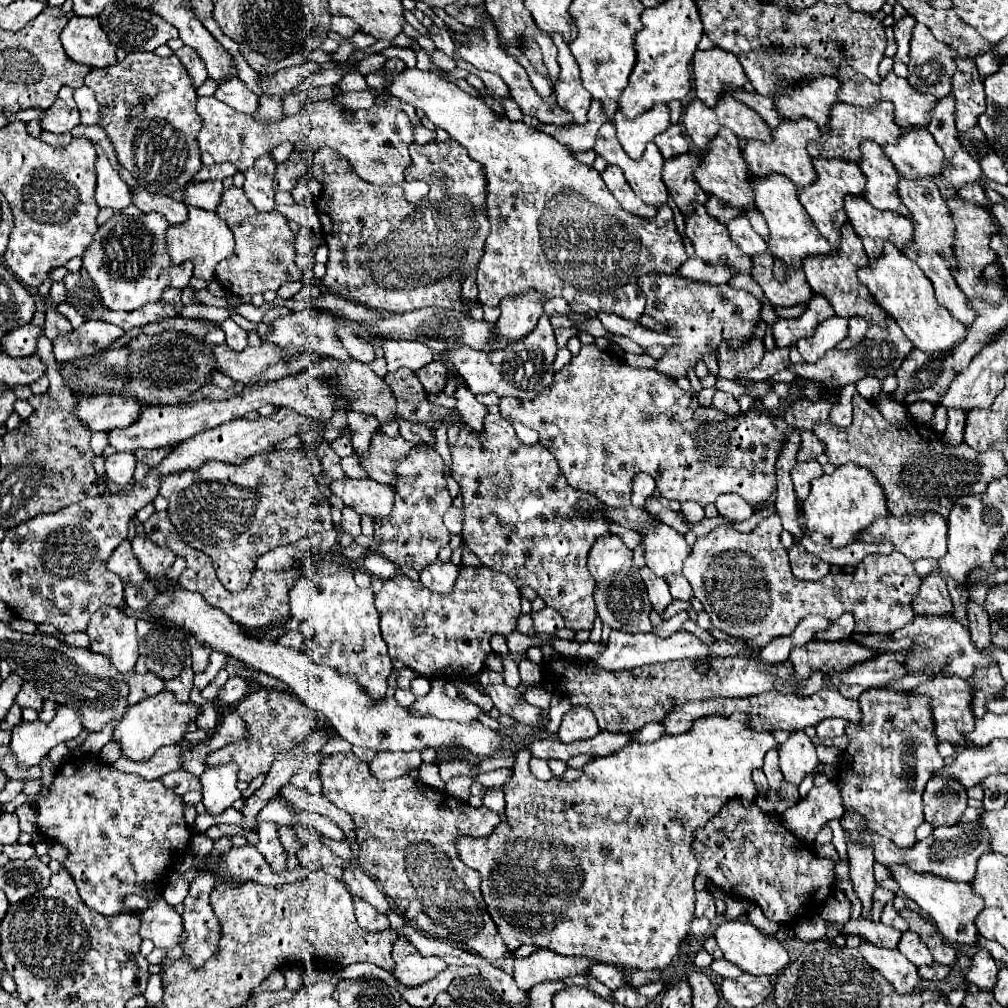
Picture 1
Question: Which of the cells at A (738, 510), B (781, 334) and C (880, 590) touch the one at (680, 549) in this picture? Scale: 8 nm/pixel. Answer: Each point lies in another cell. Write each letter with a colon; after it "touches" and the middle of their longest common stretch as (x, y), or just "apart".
A: apart
B: apart
C: touches (685, 559)

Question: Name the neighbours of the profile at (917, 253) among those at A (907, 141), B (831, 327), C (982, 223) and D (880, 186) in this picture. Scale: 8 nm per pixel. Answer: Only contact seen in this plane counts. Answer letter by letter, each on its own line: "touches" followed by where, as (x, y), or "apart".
A: touches (917, 176)
B: apart
C: touches (952, 249)
D: touches (899, 197)

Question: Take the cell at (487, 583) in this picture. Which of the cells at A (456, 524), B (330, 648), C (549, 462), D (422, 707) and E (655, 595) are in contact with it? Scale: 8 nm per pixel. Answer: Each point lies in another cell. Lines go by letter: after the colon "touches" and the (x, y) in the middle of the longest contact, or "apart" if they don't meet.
A: apart
B: touches (380, 628)
C: touches (502, 573)
D: touches (439, 677)
E: apart

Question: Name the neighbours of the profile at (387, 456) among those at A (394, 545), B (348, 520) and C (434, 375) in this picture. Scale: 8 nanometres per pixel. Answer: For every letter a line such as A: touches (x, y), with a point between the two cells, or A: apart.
A: touches (393, 465)
B: apart
C: apart

